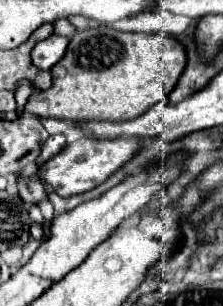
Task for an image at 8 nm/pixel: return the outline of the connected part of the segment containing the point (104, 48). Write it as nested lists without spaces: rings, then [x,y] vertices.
[[[87,27],[69,39],[63,59],[51,67],[53,85],[45,91],[33,93],[25,105],[25,111],[37,117],[55,117],[65,121],[129,121],[145,113],[163,97],[169,97],[185,65],[185,47],[165,33],[123,33],[111,27]]]

